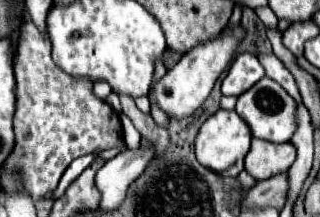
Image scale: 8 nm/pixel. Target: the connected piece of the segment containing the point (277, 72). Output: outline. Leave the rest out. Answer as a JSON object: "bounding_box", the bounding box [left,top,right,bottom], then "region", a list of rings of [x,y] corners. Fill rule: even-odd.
{"bounding_box":[258,54,302,102],"region":[[[260,54],[258,56],[264,70],[266,70],[266,76],[270,76],[272,80],[276,80],[282,88],[288,90],[288,94],[296,100],[296,102],[302,102],[302,96],[300,96],[300,90],[296,86],[296,80],[294,76],[288,72],[288,68],[274,56],[274,54]]]}

